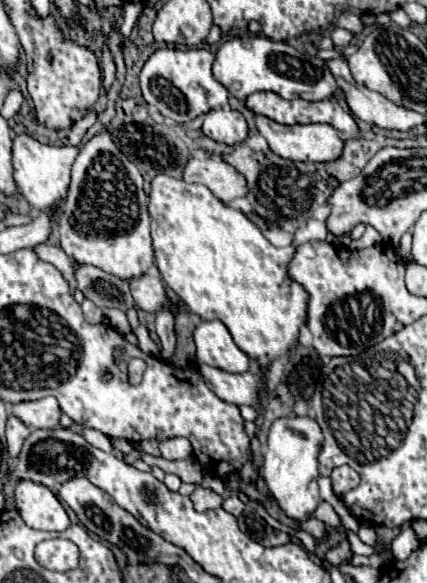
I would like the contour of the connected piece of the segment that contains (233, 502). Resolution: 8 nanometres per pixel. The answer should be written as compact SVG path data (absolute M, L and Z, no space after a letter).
M229 496L229 498L223 502L223 508L225 508L229 514L233 514L233 516L239 516L239 514L243 512L245 504L239 500L239 496Z

